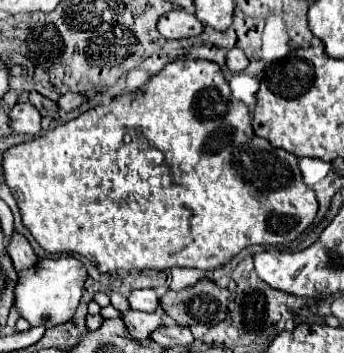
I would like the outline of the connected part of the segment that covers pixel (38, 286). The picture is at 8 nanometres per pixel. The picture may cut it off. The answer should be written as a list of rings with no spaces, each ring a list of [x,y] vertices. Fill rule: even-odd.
[[[62,255],[58,259],[42,259],[34,269],[18,273],[16,285],[16,307],[20,317],[24,317],[32,327],[56,327],[70,321],[76,313],[76,307],[82,297],[84,283],[88,279],[84,265],[74,255]]]

